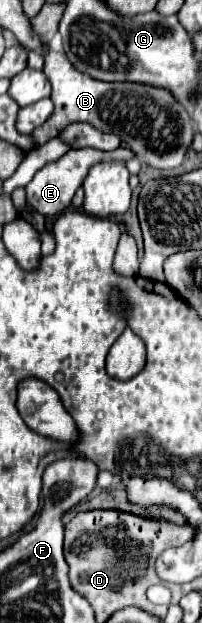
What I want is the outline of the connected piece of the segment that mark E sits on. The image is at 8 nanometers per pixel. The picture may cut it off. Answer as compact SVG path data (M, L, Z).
M95 148L69 150L59 160L45 164L33 176L33 180L25 188L27 204L33 206L41 216L59 216L59 214L63 214L65 210L71 208L73 194L81 186L81 182L85 180L91 166L95 166L95 164L99 164L103 160L127 160L127 158L131 158L131 152L127 152L127 148L117 148L117 150L111 150L111 152L101 152L101 150L95 150Z

